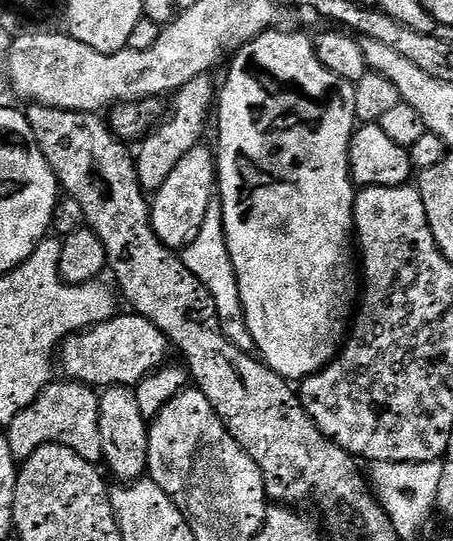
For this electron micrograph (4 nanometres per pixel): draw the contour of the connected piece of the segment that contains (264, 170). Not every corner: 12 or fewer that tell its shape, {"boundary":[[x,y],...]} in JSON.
{"boundary":[[274,28],[219,86],[256,353],[297,384],[359,302],[355,85]]}

